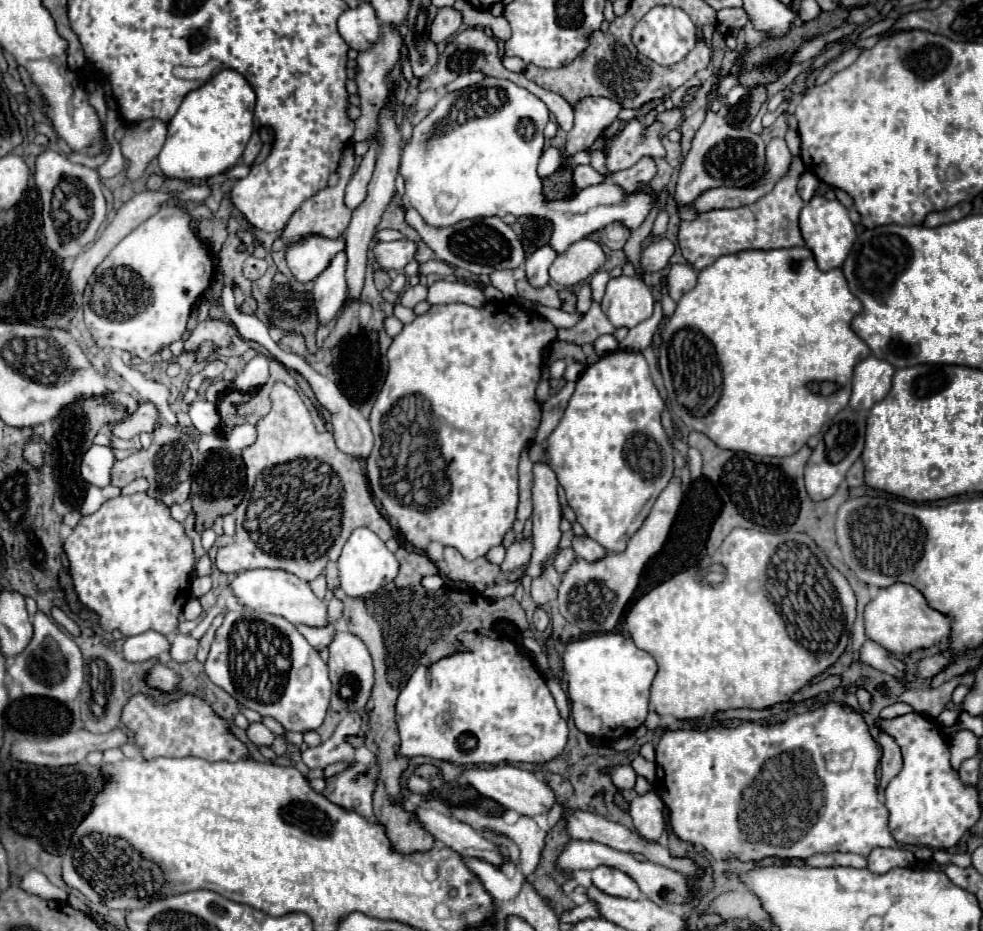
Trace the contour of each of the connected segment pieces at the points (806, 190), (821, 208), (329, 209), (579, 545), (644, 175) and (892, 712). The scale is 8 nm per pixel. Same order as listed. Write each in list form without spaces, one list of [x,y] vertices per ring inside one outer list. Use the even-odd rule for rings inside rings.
[[[805,171],[805,173],[799,177],[797,191],[799,191],[799,195],[801,195],[801,199],[803,199],[805,203],[815,195],[817,185],[819,185],[819,179],[817,179],[813,173],[809,173],[809,171]]]
[[[813,197],[799,215],[799,227],[801,235],[805,239],[805,245],[815,253],[815,261],[819,269],[831,271],[843,265],[847,253],[851,251],[851,245],[855,243],[855,225],[849,219],[849,211],[845,205],[841,205],[837,199],[825,199],[825,197]]]
[[[349,143],[341,155],[341,161],[339,161],[339,169],[337,169],[337,175],[339,175],[339,183],[335,187],[325,187],[321,191],[317,191],[313,197],[309,197],[307,201],[301,203],[301,207],[291,215],[287,227],[285,227],[285,233],[281,239],[277,239],[273,243],[273,249],[285,249],[291,241],[297,241],[299,237],[307,235],[307,233],[319,233],[319,235],[325,235],[329,239],[337,239],[345,233],[347,229],[347,221],[351,219],[351,211],[345,207],[343,203],[343,191],[345,191],[345,185],[347,181],[351,179],[353,175],[353,165],[355,165],[355,159],[353,159],[353,145]]]
[[[575,535],[573,537],[573,551],[577,553],[577,557],[583,557],[587,561],[597,561],[599,557],[607,555],[607,551],[587,535],[581,535],[581,537]]]
[[[641,157],[641,161],[639,163],[635,163],[631,169],[637,169],[635,171],[635,179],[639,179],[641,183],[647,183],[647,181],[651,181],[653,179],[653,175],[655,175],[655,161],[653,161],[653,157]]]
[[[893,703],[893,705],[889,705],[889,707],[885,707],[885,709],[881,711],[881,717],[883,717],[883,719],[895,719],[895,717],[907,715],[907,713],[911,713],[911,711],[913,711],[913,707],[907,705],[907,703]]]

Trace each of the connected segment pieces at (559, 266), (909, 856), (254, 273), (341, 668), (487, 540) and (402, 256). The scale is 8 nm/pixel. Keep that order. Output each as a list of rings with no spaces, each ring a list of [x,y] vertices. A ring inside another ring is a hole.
[[[581,239],[551,263],[549,275],[559,287],[575,287],[589,275],[597,273],[605,263],[605,253],[601,243],[591,239]]]
[[[873,849],[867,857],[869,865],[867,869],[871,873],[887,873],[893,867],[911,867],[915,863],[915,857],[911,849]]]
[[[251,257],[251,259],[245,263],[245,267],[243,267],[243,273],[245,273],[245,277],[249,277],[251,281],[255,281],[255,279],[259,279],[259,277],[263,275],[265,267],[267,267],[267,261],[253,259],[253,257]]]
[[[337,631],[329,643],[329,679],[333,681],[333,695],[331,695],[331,707],[339,713],[343,711],[363,711],[363,705],[367,703],[367,697],[373,689],[373,665],[371,655],[365,647],[365,643],[349,633],[349,631]]]
[[[491,301],[483,309],[475,309],[471,305],[463,303],[449,303],[449,305],[433,305],[425,315],[419,315],[413,323],[405,325],[405,329],[393,339],[391,349],[387,353],[389,357],[389,373],[387,381],[373,405],[371,411],[371,427],[375,433],[375,449],[371,457],[367,459],[367,475],[371,483],[373,495],[381,501],[385,513],[389,519],[399,527],[399,531],[405,535],[409,543],[423,549],[431,541],[437,541],[441,545],[455,547],[465,559],[473,561],[475,557],[485,555],[491,547],[503,543],[503,535],[511,529],[517,513],[517,501],[519,501],[519,489],[517,489],[517,463],[521,449],[533,441],[535,431],[541,421],[541,403],[535,399],[535,387],[539,383],[539,373],[543,365],[545,349],[551,341],[555,341],[557,329],[551,321],[529,315],[523,311],[517,303],[511,301]]]
[[[409,239],[391,241],[391,243],[377,243],[375,245],[375,261],[383,269],[403,269],[409,261],[415,259],[419,245]]]

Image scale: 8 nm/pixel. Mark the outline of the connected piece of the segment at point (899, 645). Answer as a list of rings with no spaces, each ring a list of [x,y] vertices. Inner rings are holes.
[[[893,583],[879,589],[877,597],[865,605],[865,633],[871,641],[883,645],[891,653],[911,653],[917,649],[927,649],[941,639],[949,637],[951,621],[943,613],[931,609],[925,597],[907,583]]]

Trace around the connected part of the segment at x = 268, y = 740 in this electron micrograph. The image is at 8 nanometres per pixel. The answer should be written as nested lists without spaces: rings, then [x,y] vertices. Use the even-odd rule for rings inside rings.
[[[249,723],[245,733],[255,745],[271,745],[273,743],[273,733],[263,723]]]

